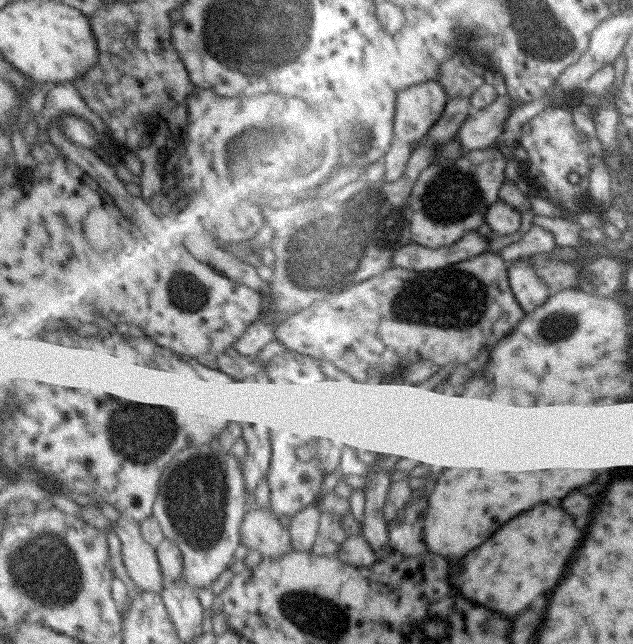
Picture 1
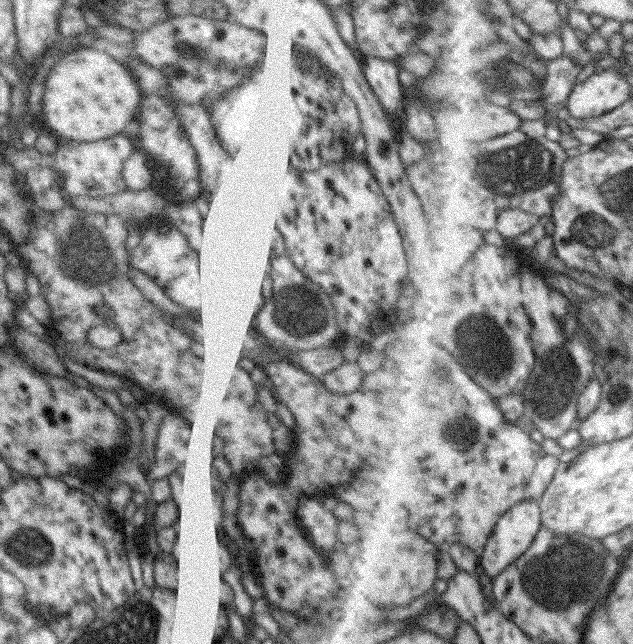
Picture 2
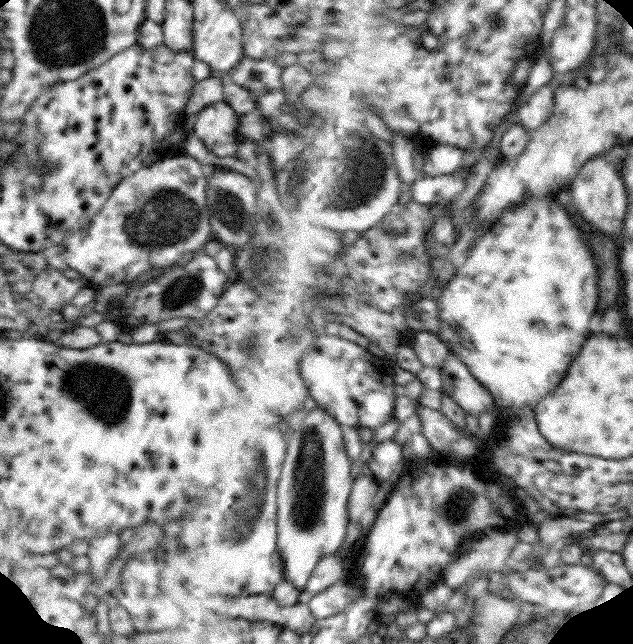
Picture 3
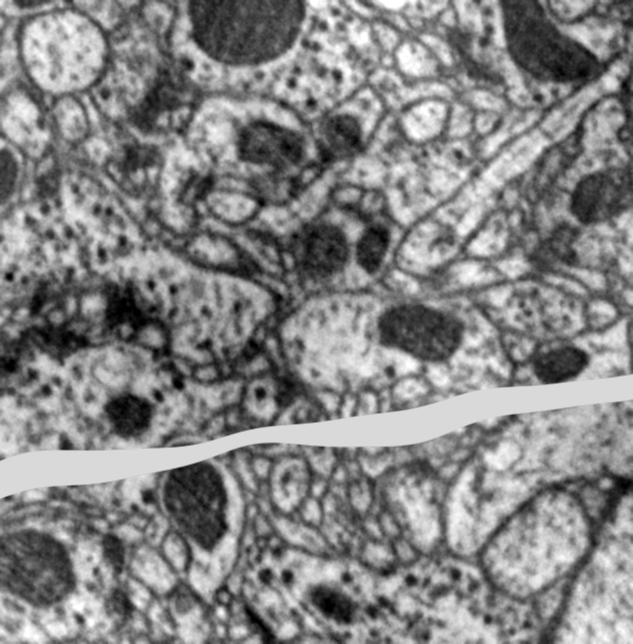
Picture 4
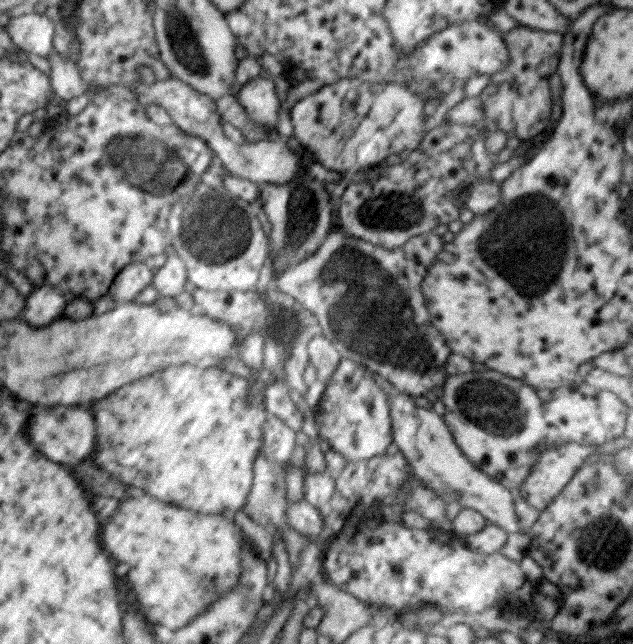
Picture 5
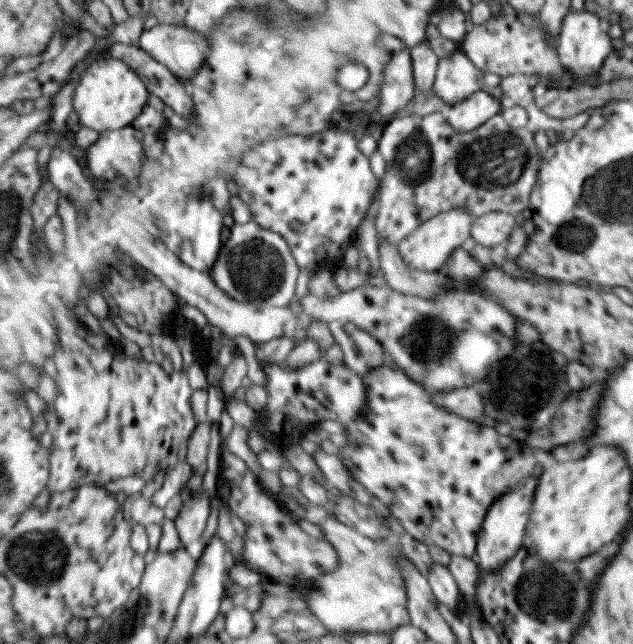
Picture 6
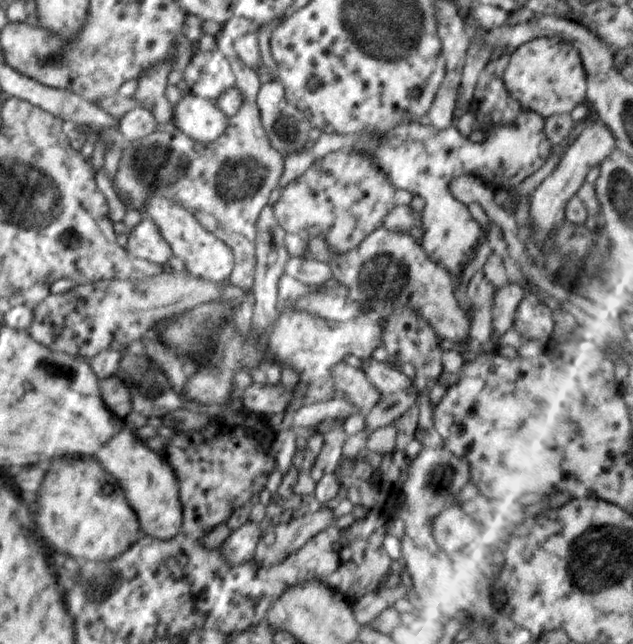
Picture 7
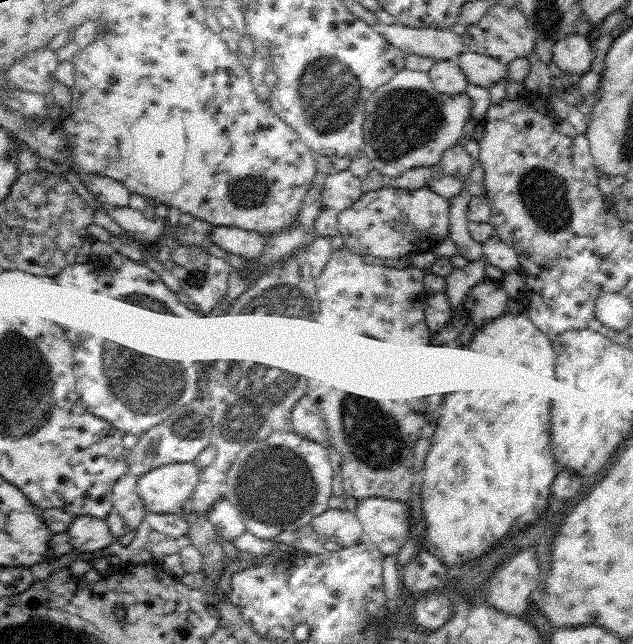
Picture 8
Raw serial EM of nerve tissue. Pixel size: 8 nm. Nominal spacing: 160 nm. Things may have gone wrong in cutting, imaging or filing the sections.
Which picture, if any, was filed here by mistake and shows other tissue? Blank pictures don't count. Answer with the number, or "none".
none

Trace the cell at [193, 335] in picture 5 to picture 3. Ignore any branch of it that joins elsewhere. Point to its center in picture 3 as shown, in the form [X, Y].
[584, 121]

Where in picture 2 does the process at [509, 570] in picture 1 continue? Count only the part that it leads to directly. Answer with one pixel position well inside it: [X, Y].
[605, 489]

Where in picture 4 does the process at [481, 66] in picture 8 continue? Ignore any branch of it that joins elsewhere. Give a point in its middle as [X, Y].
[195, 626]

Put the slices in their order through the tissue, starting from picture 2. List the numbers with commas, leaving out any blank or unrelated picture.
2, 6, 7, 4, 1, 8, 3, 5

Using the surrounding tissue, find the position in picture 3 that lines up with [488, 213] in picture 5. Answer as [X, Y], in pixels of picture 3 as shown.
[100, 351]

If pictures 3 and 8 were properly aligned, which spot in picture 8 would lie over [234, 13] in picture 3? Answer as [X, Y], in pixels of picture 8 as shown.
[112, 583]

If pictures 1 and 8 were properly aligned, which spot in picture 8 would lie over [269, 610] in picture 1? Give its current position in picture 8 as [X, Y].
[532, 162]

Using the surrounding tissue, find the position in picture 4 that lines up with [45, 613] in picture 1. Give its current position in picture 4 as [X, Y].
[40, 615]

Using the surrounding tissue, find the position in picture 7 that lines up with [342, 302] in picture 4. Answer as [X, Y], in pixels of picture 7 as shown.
[292, 309]

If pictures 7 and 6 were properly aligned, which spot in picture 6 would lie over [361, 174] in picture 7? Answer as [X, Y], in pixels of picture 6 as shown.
[274, 170]

